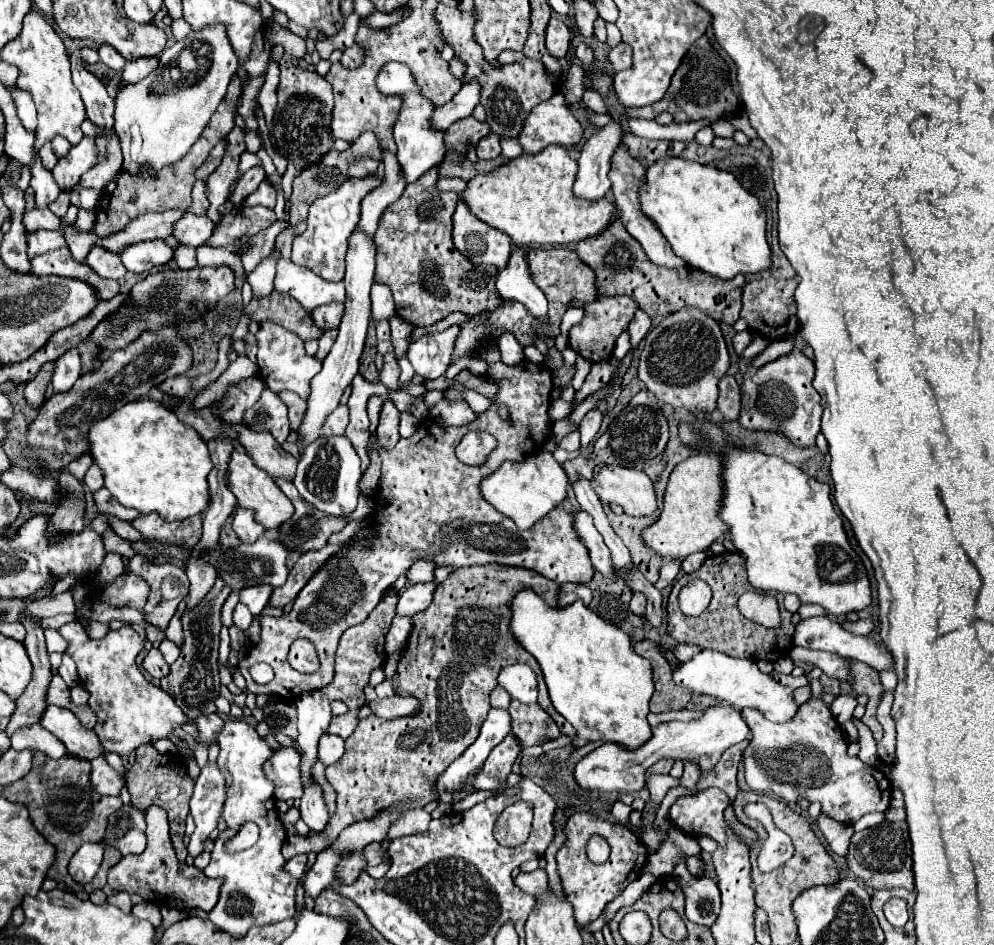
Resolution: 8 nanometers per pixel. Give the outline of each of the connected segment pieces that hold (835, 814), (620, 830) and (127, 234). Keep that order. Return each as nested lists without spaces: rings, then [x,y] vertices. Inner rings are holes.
[[[808,701],[800,705],[794,719],[786,723],[772,723],[764,715],[758,715],[758,711],[754,709],[742,709],[740,713],[752,731],[752,739],[742,757],[744,777],[752,791],[780,797],[786,803],[796,803],[800,797],[808,801],[820,801],[824,807],[824,813],[842,823],[856,823],[866,813],[874,813],[874,811],[882,813],[890,807],[892,793],[890,793],[884,773],[874,767],[864,765],[858,757],[850,757],[846,753],[848,749],[846,733],[842,731],[838,721],[830,715],[828,705],[824,701]]]
[[[574,813],[564,827],[564,835],[566,835],[566,841],[556,853],[558,875],[562,879],[566,899],[574,907],[576,923],[586,925],[586,923],[592,923],[594,919],[598,919],[602,909],[606,907],[606,903],[616,899],[630,881],[638,879],[638,875],[642,873],[642,869],[646,865],[646,845],[628,827],[606,821],[592,813]],[[594,835],[606,839],[610,845],[610,857],[606,863],[600,863],[600,865],[592,863],[586,855],[586,845]]]
[[[166,211],[166,213],[146,213],[134,219],[126,229],[96,241],[98,245],[106,247],[108,251],[118,253],[126,243],[138,243],[138,241],[150,241],[150,239],[160,239],[172,233],[172,225],[176,219],[182,217],[182,211]]]

